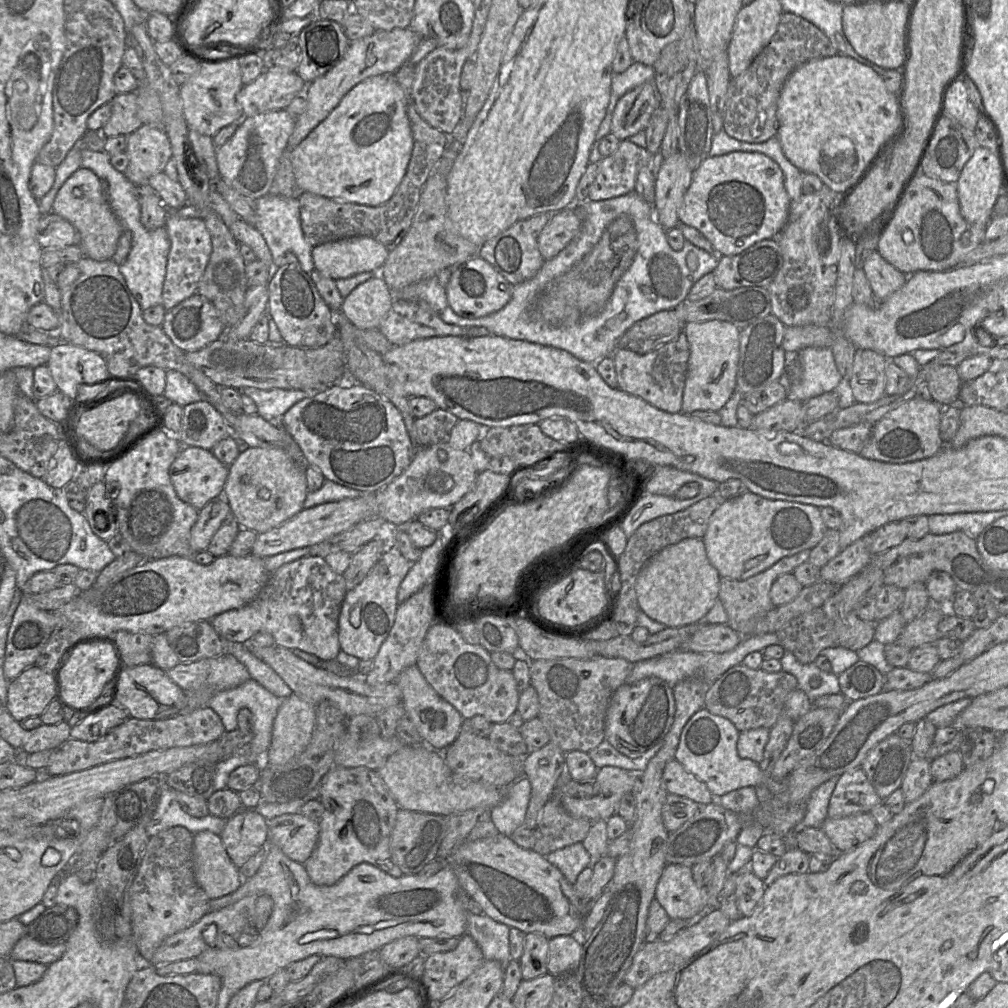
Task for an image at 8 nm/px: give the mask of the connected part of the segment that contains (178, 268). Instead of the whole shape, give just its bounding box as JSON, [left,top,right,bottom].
[162,210,212,311]

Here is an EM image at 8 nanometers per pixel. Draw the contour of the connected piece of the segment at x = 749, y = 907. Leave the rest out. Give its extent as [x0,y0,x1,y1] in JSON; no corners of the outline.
[736,868,765,916]

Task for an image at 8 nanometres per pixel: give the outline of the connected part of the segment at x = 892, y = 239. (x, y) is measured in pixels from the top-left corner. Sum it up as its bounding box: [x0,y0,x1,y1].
[876,163,986,275]

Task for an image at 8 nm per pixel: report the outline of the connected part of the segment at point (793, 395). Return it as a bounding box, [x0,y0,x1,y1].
[787,347,843,402]

